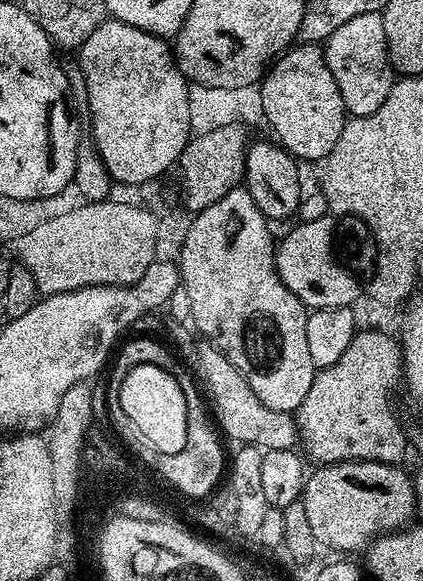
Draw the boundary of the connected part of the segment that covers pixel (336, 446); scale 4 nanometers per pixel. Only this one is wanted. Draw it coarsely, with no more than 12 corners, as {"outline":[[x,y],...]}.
{"outline":[[355,332],[296,413],[318,466],[401,465],[402,345]]}

